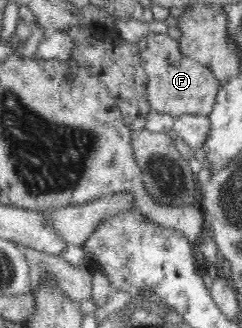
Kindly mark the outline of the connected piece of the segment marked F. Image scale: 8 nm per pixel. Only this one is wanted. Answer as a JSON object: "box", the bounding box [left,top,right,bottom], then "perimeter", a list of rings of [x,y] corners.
{"box":[137,31,219,118],"perimeter":[[[149,31],[137,45],[138,54],[141,55],[141,65],[147,73],[146,91],[150,108],[175,118],[182,114],[202,114],[209,117],[219,88],[219,82],[213,76],[211,69],[194,58],[185,56],[180,51],[178,41],[171,38],[167,32]]]}

